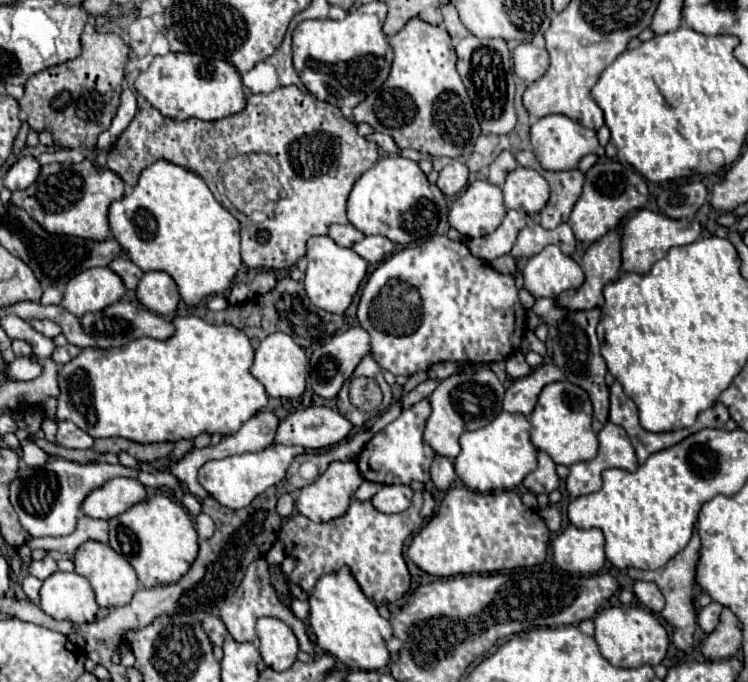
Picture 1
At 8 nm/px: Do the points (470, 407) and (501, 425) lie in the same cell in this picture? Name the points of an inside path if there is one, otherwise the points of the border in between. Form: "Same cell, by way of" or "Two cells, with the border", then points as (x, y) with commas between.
Two cells, with the border (454, 460), (461, 452), (459, 443), (461, 435), (465, 431), (477, 430), (488, 425), (504, 410)

